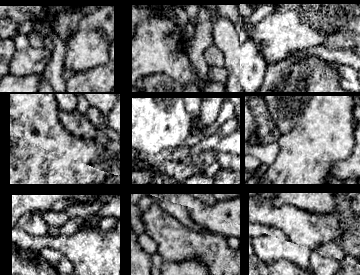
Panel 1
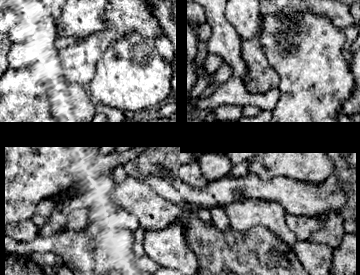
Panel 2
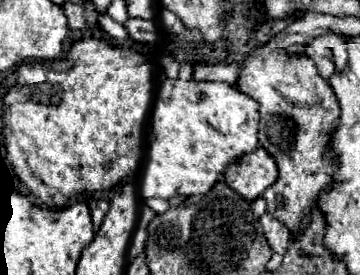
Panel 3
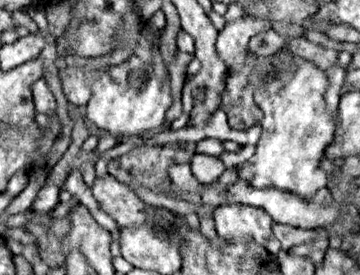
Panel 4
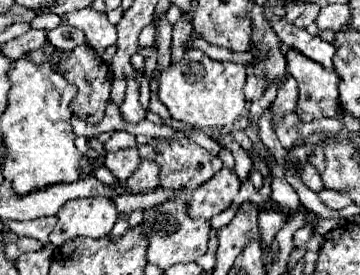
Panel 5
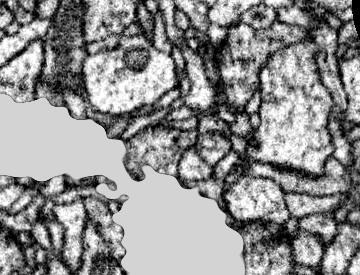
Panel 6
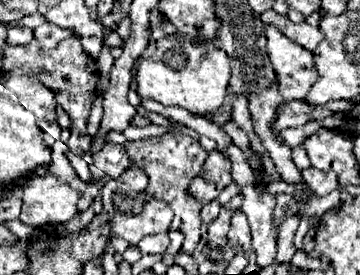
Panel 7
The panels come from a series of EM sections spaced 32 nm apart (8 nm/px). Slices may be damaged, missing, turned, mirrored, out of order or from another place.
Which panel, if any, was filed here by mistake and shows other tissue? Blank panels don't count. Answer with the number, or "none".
3

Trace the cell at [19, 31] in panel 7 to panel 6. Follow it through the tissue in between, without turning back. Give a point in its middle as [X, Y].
[293, 14]

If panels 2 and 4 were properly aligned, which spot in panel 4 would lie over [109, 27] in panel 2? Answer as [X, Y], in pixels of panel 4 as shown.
[109, 51]

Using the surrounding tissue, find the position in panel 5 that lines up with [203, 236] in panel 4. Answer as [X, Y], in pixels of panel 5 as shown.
[126, 230]

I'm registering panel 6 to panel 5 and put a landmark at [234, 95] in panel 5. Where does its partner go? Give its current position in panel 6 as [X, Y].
[97, 86]

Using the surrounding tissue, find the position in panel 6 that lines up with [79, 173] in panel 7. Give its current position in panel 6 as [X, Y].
[224, 176]

